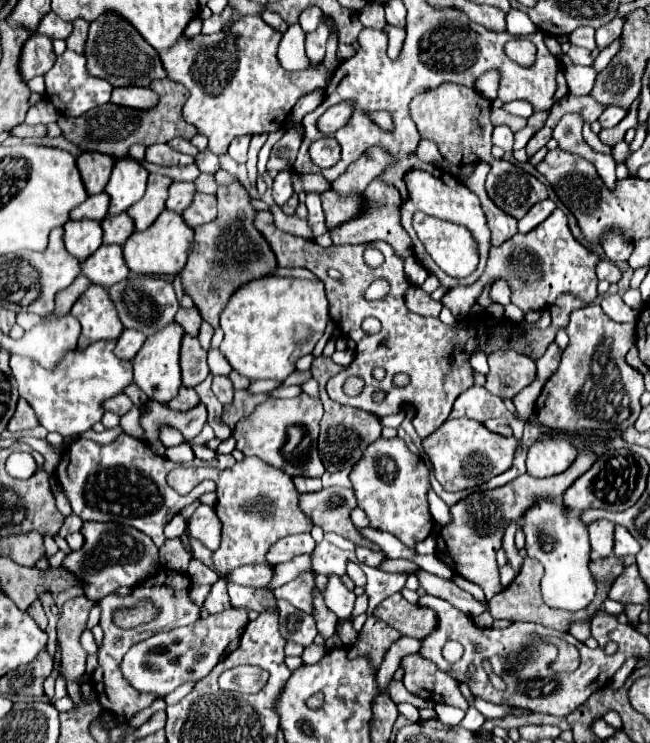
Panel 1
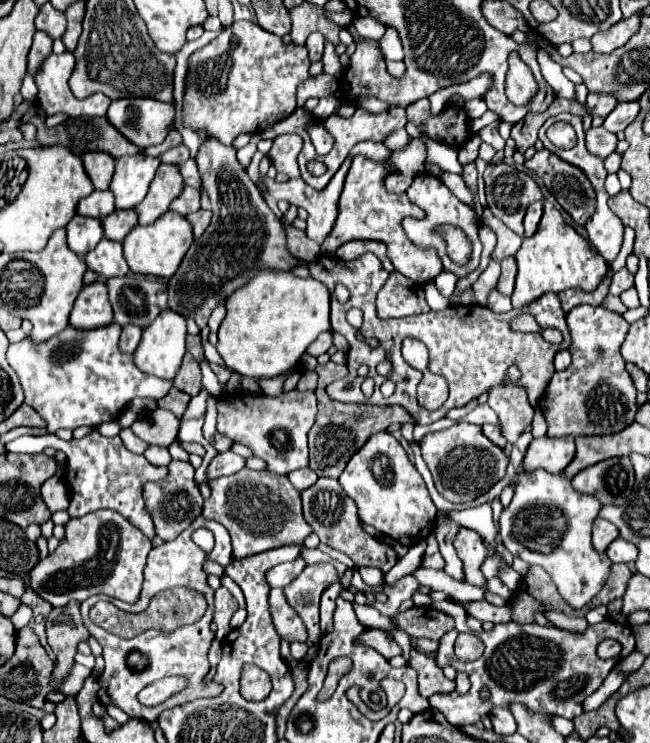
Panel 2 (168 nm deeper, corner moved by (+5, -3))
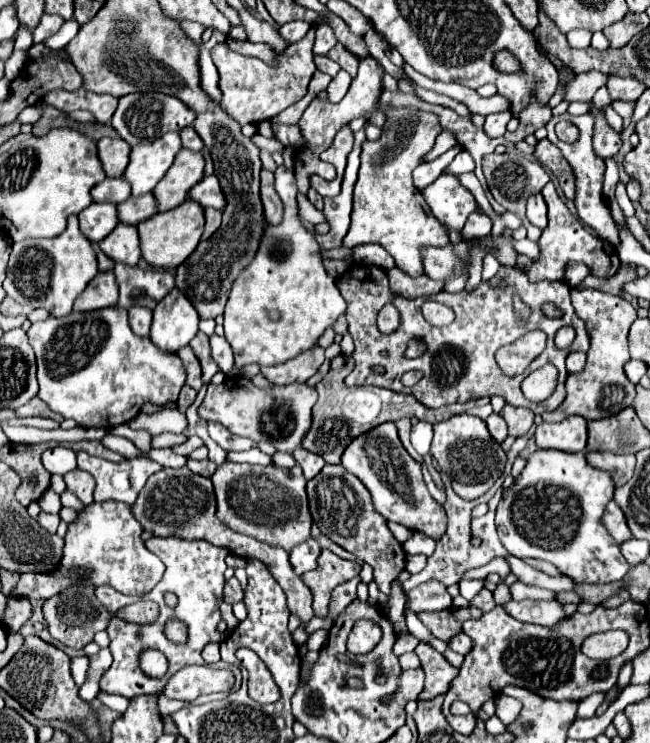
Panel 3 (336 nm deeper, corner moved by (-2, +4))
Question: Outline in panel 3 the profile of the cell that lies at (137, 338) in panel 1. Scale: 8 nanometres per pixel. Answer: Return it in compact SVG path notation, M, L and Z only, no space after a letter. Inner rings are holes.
M132 307L132 309L128 309L128 313L130 313L130 329L138 337L148 337L150 321L152 321L152 311L144 309L144 307Z

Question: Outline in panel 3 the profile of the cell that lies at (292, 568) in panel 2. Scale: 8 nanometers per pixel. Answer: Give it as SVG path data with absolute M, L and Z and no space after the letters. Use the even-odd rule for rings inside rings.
M308 539L300 545L296 545L290 551L290 565L292 565L294 573L302 575L302 573L314 569L318 555L320 555L320 545L316 543L316 539Z

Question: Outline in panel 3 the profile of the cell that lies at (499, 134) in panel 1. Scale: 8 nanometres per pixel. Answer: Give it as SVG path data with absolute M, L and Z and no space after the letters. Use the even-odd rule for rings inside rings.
M508 111L486 115L484 133L486 133L488 137L504 137L504 133L506 133L506 125L508 125L510 119L512 119L512 115L510 115Z

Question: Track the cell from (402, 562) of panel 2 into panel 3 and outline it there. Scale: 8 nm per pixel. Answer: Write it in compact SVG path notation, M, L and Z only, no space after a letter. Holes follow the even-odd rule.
M408 602L405 604L405 619L409 633L420 642L432 645L434 649L443 654L448 648L448 645L444 641L434 637L434 635L428 631L427 627L419 620L417 614L406 609L407 603Z

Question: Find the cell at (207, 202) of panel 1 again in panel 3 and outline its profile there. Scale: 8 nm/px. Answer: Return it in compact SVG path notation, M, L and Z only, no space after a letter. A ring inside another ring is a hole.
M206 207L206 209L204 209L204 217L206 217L206 227L204 227L202 239L208 239L208 237L220 227L220 211Z

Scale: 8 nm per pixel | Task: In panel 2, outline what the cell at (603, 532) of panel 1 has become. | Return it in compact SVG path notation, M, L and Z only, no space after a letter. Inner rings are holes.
M597 518L593 522L593 546L599 550L599 552L605 552L607 546L619 538L619 530L615 528L615 524L611 524L609 520L605 518Z

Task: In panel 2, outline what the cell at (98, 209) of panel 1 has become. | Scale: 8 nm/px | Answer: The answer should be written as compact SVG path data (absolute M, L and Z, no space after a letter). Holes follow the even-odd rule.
M95 190L91 196L79 200L77 212L83 216L91 216L91 218L105 218L107 214L111 214L115 210L115 198L111 190Z

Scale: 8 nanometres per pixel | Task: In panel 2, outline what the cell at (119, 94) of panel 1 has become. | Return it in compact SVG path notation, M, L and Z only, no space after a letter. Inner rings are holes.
M153 98L113 100L107 120L139 150L161 144L171 130L175 108Z

